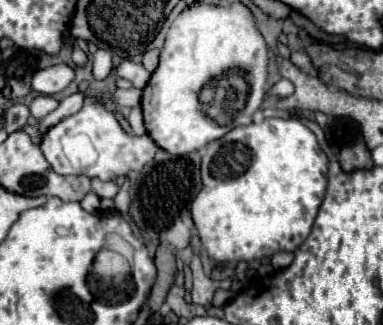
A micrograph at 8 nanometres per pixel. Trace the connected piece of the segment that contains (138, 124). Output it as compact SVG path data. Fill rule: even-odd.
M133 107L131 113L129 113L129 125L133 131L145 131L143 127L143 115L141 115L141 107Z

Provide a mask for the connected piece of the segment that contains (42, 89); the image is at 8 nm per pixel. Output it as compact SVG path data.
M53 65L53 67L47 67L43 71L37 71L33 75L33 81L31 81L31 87L35 93L41 93L41 95L55 95L59 91L63 91L75 77L75 71L67 65Z

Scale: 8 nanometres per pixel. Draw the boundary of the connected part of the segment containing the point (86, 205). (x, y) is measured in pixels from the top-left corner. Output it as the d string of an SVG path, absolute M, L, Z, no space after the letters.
M89 191L89 193L83 197L83 201L81 201L81 207L83 207L85 211L89 211L89 213L95 213L95 211L99 209L99 203L101 203L99 195L95 195L93 191Z

